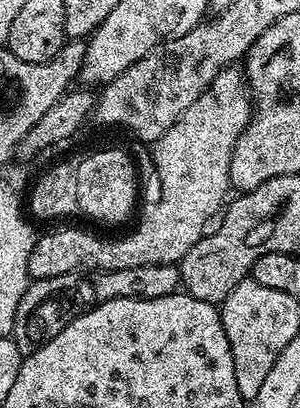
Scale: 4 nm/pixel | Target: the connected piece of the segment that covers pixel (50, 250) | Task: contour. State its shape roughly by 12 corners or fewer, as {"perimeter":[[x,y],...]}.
{"perimeter":[[222,70],[153,143],[160,204],[123,238],[39,233],[31,279],[181,263],[250,123]]}

